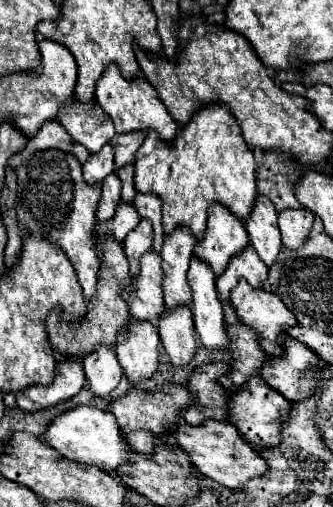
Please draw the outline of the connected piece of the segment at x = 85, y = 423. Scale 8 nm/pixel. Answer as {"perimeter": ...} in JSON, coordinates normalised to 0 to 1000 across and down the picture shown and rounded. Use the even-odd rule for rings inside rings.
{"perimeter":[[[228,803],[174,819],[138,854],[138,870],[198,905],[282,917],[312,929],[354,925],[360,917],[384,913],[384,897],[396,897],[396,882],[384,882],[384,866],[372,866],[348,822],[330,811],[306,811],[288,803]]]}

